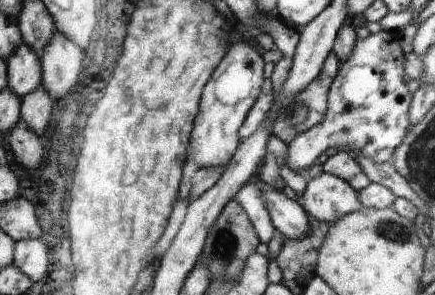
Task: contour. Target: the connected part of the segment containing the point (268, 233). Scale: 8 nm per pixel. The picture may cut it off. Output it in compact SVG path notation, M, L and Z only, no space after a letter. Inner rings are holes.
M253 179L253 181L241 187L234 199L243 207L243 211L245 211L249 221L253 224L260 242L269 243L275 235L276 229L262 195L263 191L257 187L257 183Z

